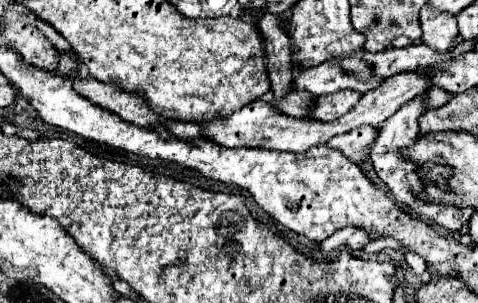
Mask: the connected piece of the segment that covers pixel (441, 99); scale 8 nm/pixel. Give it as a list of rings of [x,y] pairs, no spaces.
[[[430,86],[428,94],[424,96],[424,100],[422,100],[422,102],[424,102],[424,108],[434,110],[434,108],[440,108],[440,106],[448,104],[452,98],[454,98],[454,94],[446,92],[444,88],[440,88],[440,86]]]

